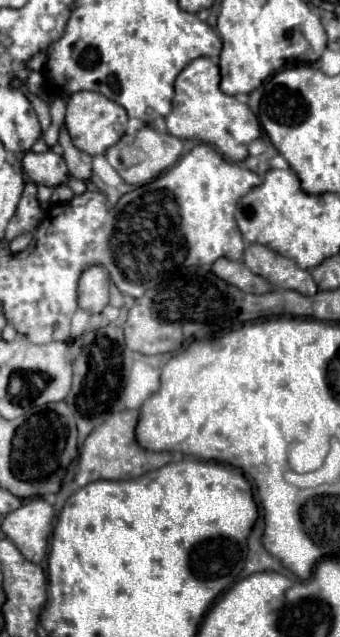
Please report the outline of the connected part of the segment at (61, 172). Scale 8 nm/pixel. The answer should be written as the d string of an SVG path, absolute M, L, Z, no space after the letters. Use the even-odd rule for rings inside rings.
M28 151L22 159L22 167L24 167L24 173L36 185L56 187L56 185L64 183L68 177L66 161L60 155L56 155L54 151L44 151L44 153Z

